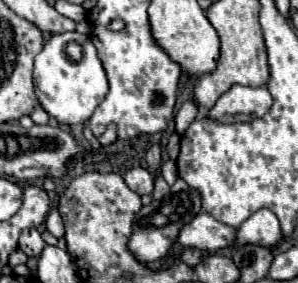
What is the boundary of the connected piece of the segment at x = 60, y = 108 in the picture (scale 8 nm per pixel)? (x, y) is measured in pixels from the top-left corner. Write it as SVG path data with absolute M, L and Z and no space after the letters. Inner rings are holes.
M65 32L61 36L49 38L49 42L43 46L43 50L34 60L33 82L35 82L36 96L43 110L51 118L55 118L59 124L69 124L69 126L87 122L109 90L107 76L101 66L101 60L97 58L97 50L93 48L93 42L89 40L87 34L79 34L79 32ZM69 42L75 42L81 46L83 58L79 62L73 62L67 56Z

